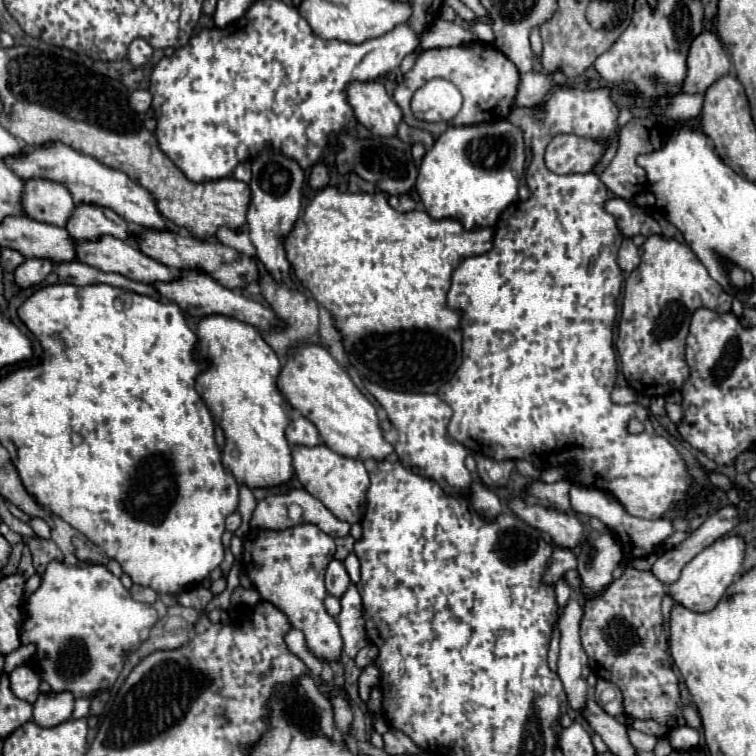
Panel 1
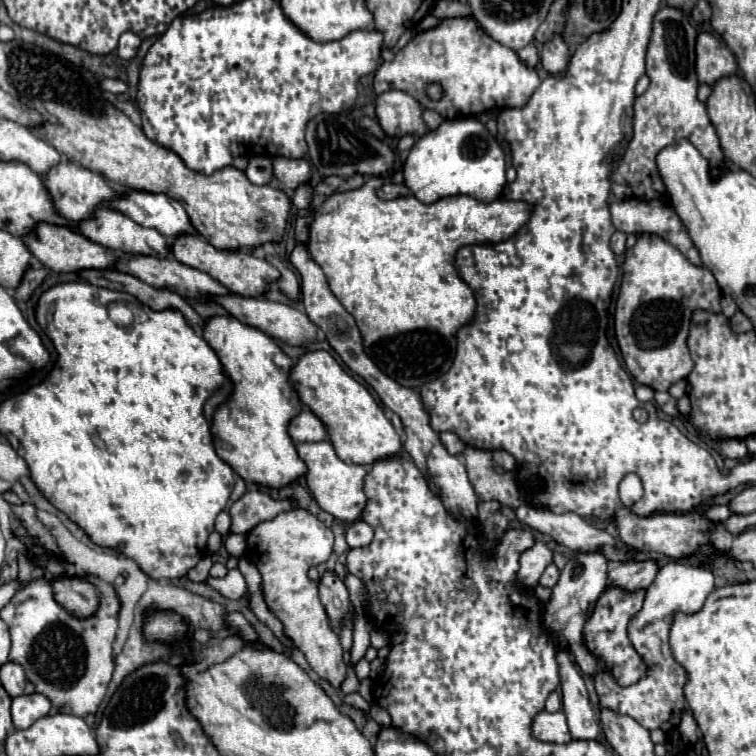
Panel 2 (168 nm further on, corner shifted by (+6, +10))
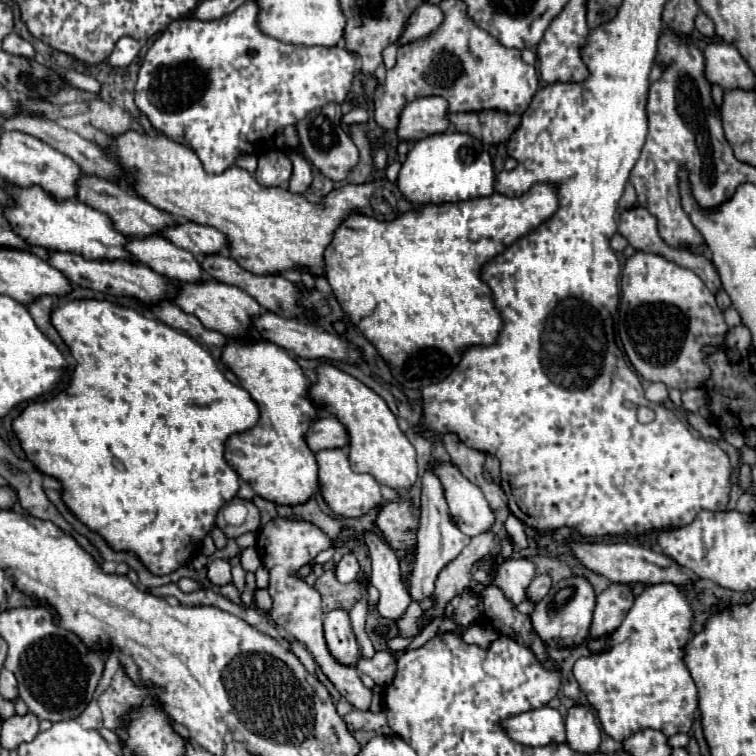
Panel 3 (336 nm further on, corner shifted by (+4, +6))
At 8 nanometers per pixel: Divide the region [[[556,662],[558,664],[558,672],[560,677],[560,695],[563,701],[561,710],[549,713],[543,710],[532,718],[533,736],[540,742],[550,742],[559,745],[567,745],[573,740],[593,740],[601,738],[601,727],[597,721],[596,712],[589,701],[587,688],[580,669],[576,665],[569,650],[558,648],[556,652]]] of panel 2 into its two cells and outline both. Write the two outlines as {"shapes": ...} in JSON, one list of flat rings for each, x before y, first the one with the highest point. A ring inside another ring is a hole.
{"shapes":[[[558,648,556,662,560,677,562,711,567,718,573,740,601,738,601,727,589,701,587,688,580,669,569,650]],[[543,710,532,718,533,736,540,742,550,742,559,745,567,745,572,736,565,713,561,710,549,713]]]}

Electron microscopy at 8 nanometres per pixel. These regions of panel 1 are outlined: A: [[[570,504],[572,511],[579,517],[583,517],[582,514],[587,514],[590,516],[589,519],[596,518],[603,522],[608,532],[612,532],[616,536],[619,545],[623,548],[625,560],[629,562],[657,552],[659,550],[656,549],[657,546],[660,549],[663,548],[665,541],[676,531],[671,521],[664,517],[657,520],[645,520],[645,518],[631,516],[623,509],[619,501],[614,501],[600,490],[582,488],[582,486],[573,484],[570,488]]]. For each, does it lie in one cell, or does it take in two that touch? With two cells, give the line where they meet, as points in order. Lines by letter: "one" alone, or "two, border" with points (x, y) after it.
A: one

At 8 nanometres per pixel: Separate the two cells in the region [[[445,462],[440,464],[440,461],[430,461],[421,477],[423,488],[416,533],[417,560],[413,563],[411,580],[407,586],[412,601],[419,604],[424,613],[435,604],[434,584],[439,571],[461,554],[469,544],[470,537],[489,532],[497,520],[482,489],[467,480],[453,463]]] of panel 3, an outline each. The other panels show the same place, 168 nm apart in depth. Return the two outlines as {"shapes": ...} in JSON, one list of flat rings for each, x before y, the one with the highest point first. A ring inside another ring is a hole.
{"shapes":[[[435,460,430,461,427,464,425,474,421,477,423,488,421,489,420,495,420,517,416,533,417,560,413,563,411,580,407,583,410,597,413,599,412,601,419,604,419,607,424,613,427,613,427,610,435,604,434,584,437,575,439,575,439,571,446,564,455,560,455,557,459,556,463,548,467,547,467,544,470,542,470,536,461,532,451,518,443,485,441,485,440,478,434,473,435,465]],[[437,461,434,473,441,480,455,525,470,537,489,532,497,517,482,489,467,480,453,463,445,462,446,464,440,464]]]}

